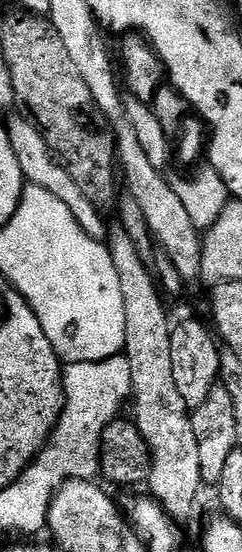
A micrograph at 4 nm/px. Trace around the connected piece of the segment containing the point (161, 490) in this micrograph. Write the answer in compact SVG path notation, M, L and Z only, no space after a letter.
M114 226L108 232L108 247L112 254L112 262L116 266L116 274L120 274L120 288L124 290L124 308L126 310L126 347L124 354L132 366L132 384L134 395L133 423L137 424L140 434L148 442L152 454L152 470L148 481L149 495L159 500L166 513L183 529L189 530L198 524L198 495L204 491L202 471L200 470L200 442L196 442L194 417L187 408L180 389L176 387L176 377L172 375L172 323L166 313L167 301L160 291L159 281L155 273L140 260L136 246L121 226Z

